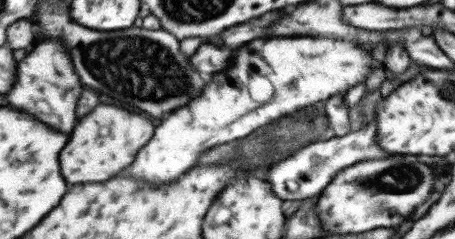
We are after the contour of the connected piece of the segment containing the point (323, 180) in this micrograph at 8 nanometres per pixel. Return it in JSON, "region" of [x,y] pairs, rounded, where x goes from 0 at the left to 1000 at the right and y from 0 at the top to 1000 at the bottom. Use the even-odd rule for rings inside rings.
{"region":[[[820,481],[815,510],[800,540],[763,556],[754,573],[723,573],[710,594],[686,598],[673,619],[648,632],[626,674],[604,678],[596,699],[591,736],[582,749],[596,766],[604,808],[631,841],[699,824],[721,774],[734,753],[736,728],[754,703],[767,699],[809,665],[851,665],[855,657],[881,657],[881,649],[855,649],[824,598],[826,490]]]}

